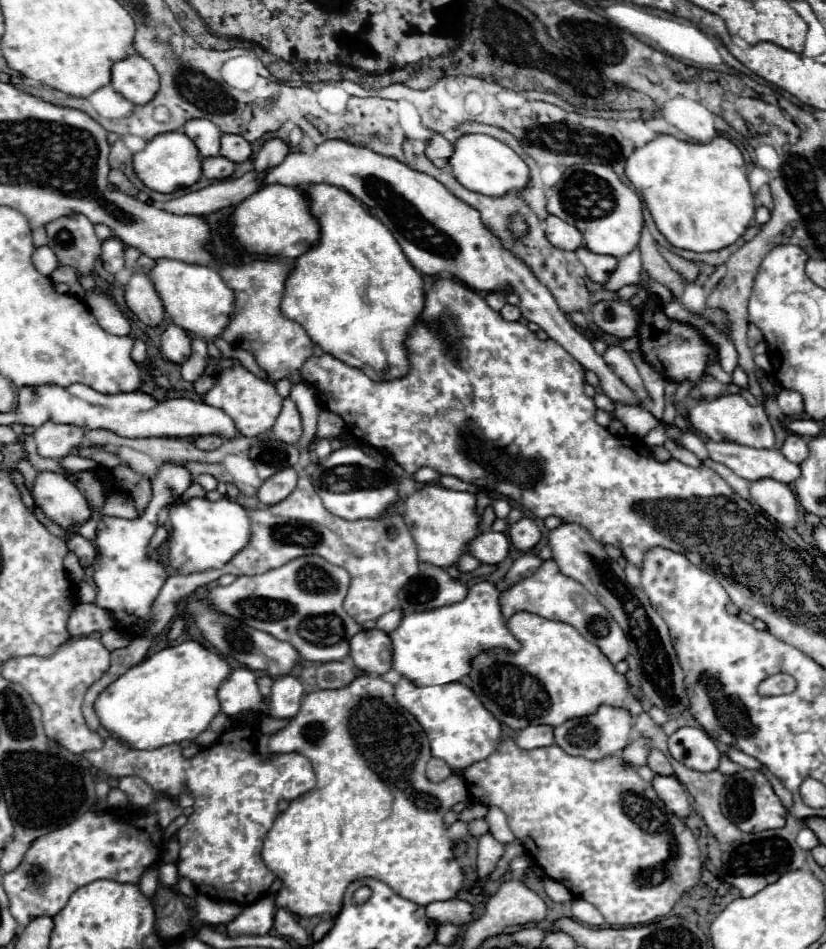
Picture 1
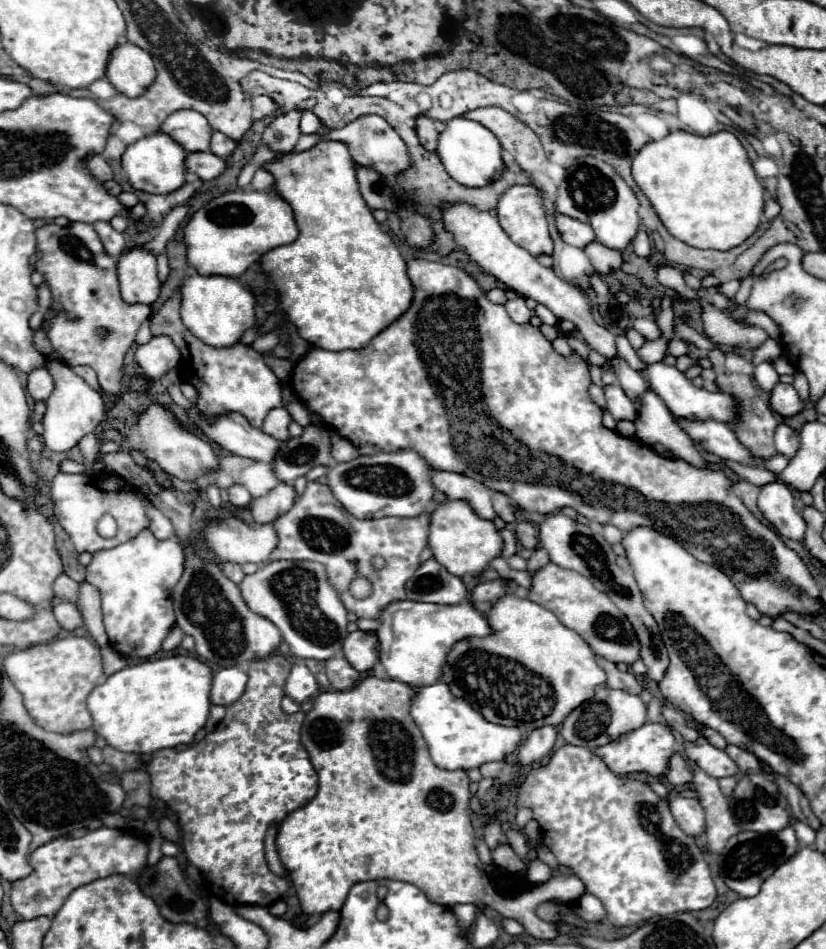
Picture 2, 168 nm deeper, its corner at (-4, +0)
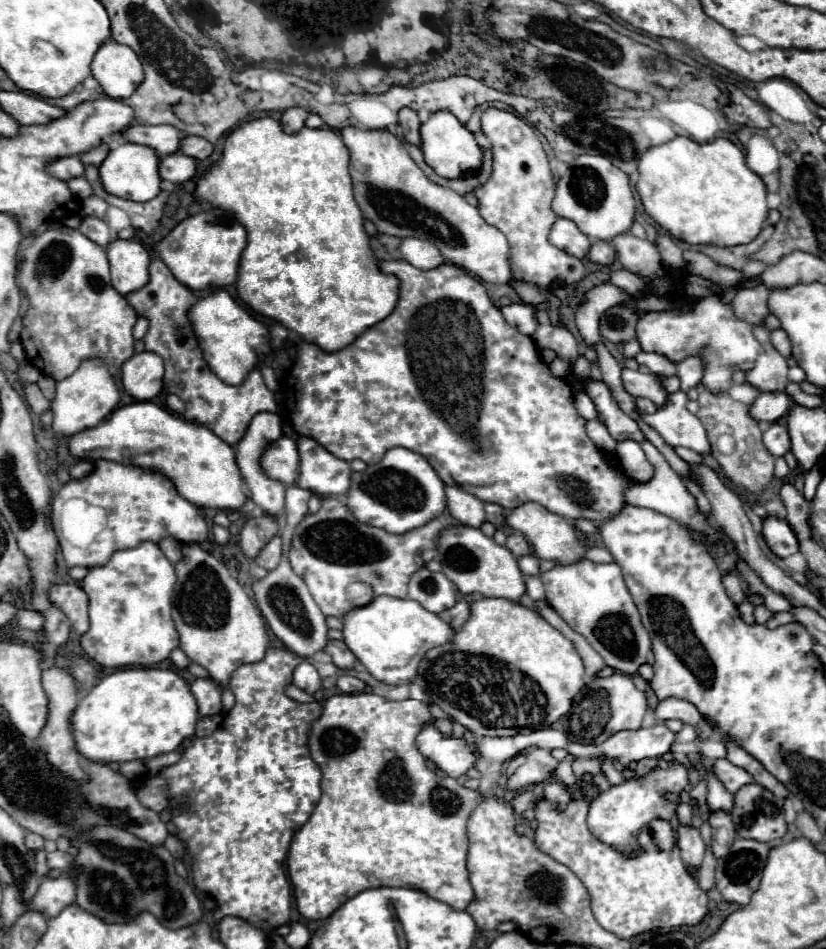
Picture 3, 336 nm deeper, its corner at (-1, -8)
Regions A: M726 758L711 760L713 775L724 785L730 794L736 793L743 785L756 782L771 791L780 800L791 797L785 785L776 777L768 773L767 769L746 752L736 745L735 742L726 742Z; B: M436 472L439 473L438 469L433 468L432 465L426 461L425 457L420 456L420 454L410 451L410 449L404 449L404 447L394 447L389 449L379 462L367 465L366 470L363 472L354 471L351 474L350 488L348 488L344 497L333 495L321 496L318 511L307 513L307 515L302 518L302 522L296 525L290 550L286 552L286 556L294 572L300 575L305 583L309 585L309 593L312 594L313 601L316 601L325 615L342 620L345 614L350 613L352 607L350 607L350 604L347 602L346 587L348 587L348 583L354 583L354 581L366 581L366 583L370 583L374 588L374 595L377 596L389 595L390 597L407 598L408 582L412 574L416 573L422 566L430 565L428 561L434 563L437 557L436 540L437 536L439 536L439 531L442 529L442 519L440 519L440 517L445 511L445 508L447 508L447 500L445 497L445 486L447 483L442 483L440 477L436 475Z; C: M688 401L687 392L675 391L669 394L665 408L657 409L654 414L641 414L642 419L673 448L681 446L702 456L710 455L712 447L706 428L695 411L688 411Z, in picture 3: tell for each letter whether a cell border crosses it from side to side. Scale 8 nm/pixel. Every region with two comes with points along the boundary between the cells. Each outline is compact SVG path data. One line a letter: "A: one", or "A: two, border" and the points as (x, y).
A: two, border (724, 758), (743, 768), (754, 781)
B: two, border (344, 497), (346, 507), (360, 521), (394, 533), (405, 532), (440, 516)
C: one

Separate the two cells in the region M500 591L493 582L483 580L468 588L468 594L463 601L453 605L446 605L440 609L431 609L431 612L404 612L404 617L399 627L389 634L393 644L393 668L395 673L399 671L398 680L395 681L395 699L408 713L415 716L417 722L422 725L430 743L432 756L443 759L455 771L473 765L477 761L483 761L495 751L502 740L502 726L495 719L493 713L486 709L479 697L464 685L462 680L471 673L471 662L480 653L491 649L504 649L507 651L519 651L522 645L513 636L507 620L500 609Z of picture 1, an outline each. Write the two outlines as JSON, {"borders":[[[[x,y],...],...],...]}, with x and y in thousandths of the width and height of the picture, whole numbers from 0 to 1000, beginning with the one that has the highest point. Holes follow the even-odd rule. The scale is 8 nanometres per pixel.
{"borders":[[[[585,611],[567,620],[561,633],[522,645],[489,645],[483,661],[471,668],[476,679],[476,704],[507,723],[559,719],[570,709],[570,698],[594,684],[628,686],[632,680],[621,670],[605,642],[605,623],[597,613]]],[[[488,712],[478,718],[478,737],[511,764],[521,783],[523,797],[536,800],[551,812],[585,802],[608,780],[608,765],[588,747],[580,734],[561,719],[507,723]]]]}

